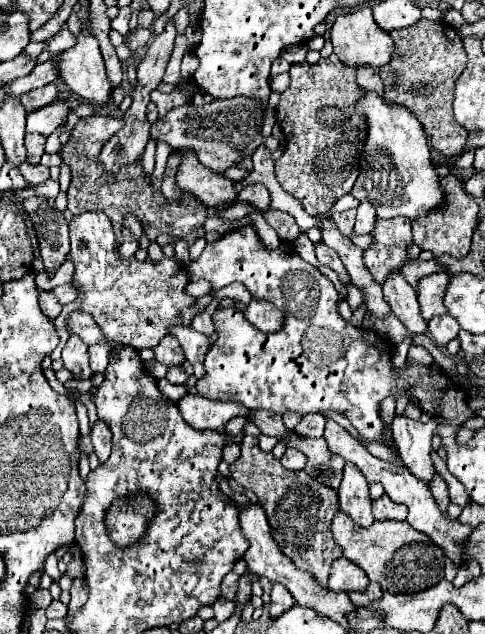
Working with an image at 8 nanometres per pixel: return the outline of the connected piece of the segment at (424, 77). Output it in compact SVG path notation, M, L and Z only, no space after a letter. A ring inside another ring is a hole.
M418 20L412 28L402 28L390 32L396 54L392 60L380 68L380 78L384 82L384 96L390 102L402 104L414 112L422 122L430 144L444 156L454 156L464 152L468 132L454 120L452 114L452 88L454 80L466 66L466 54L462 48L462 36L446 20Z

